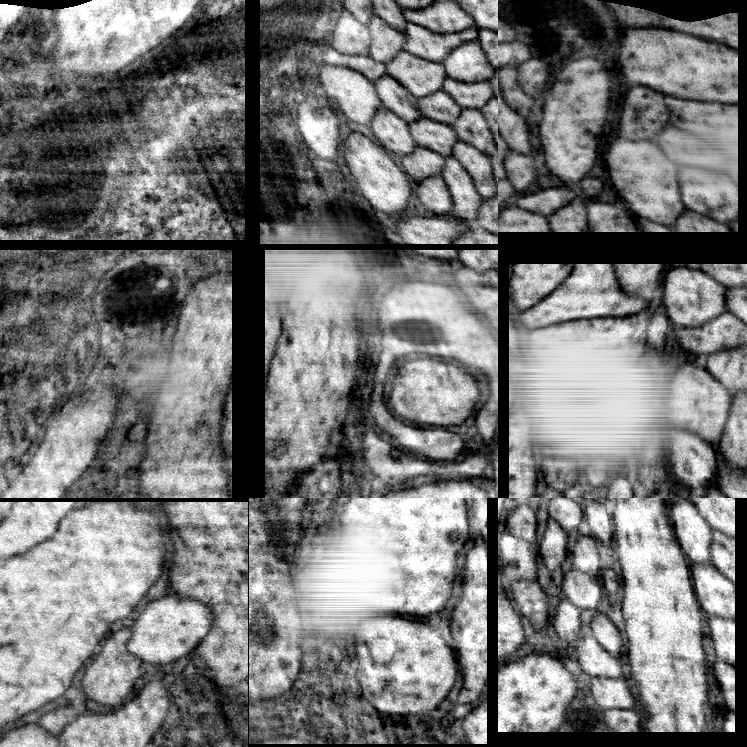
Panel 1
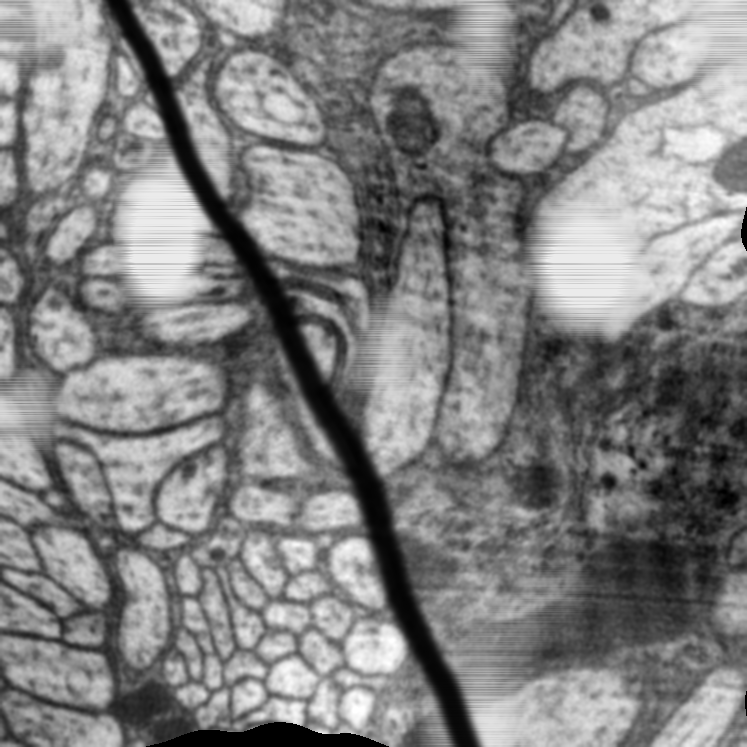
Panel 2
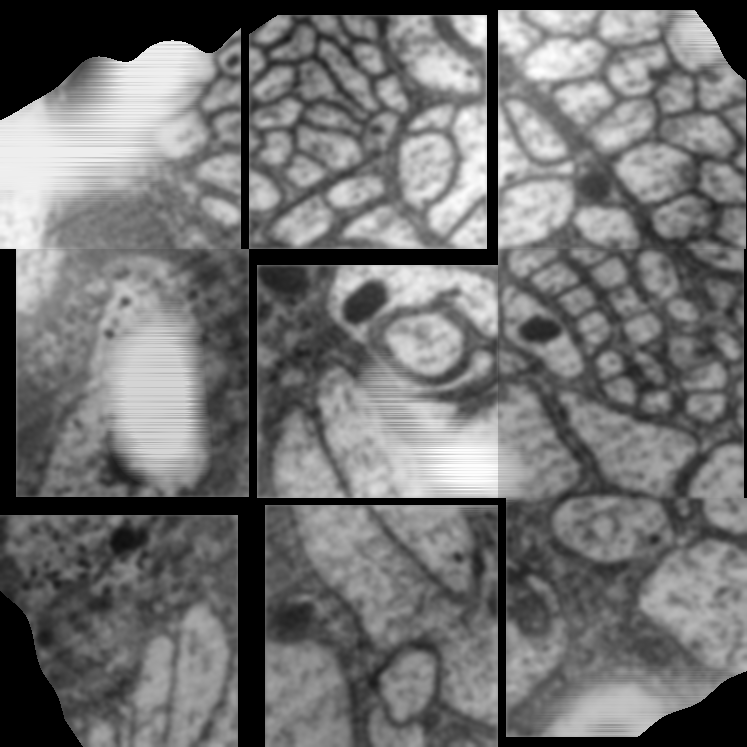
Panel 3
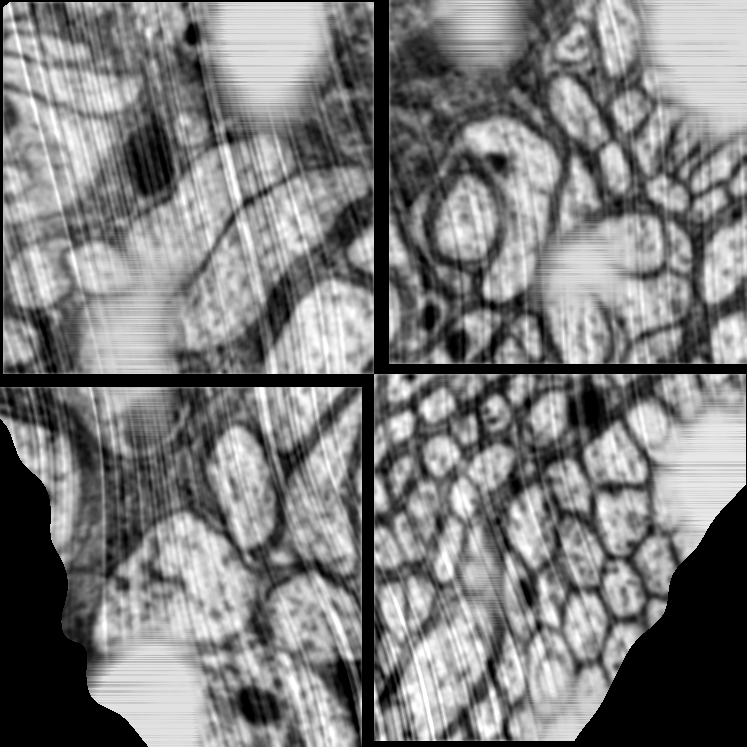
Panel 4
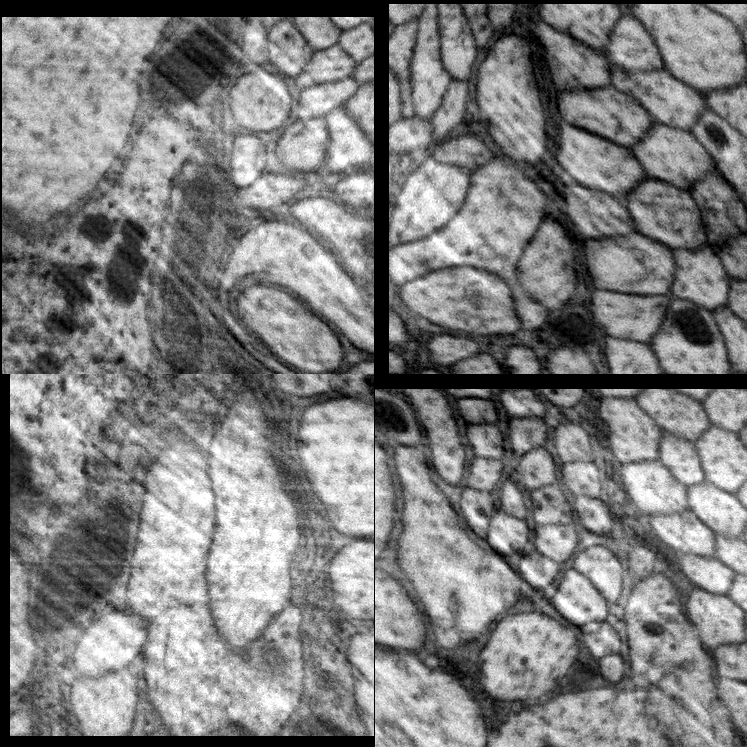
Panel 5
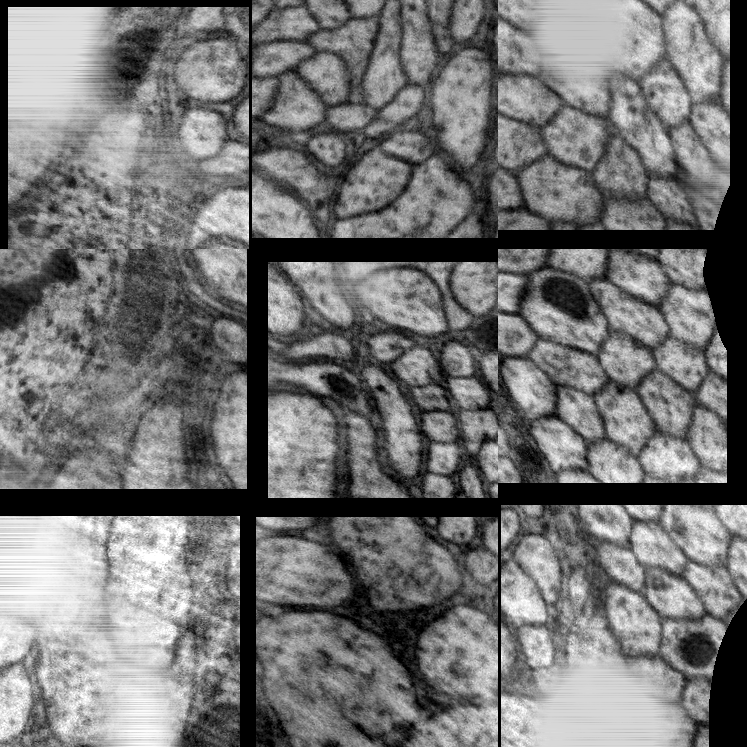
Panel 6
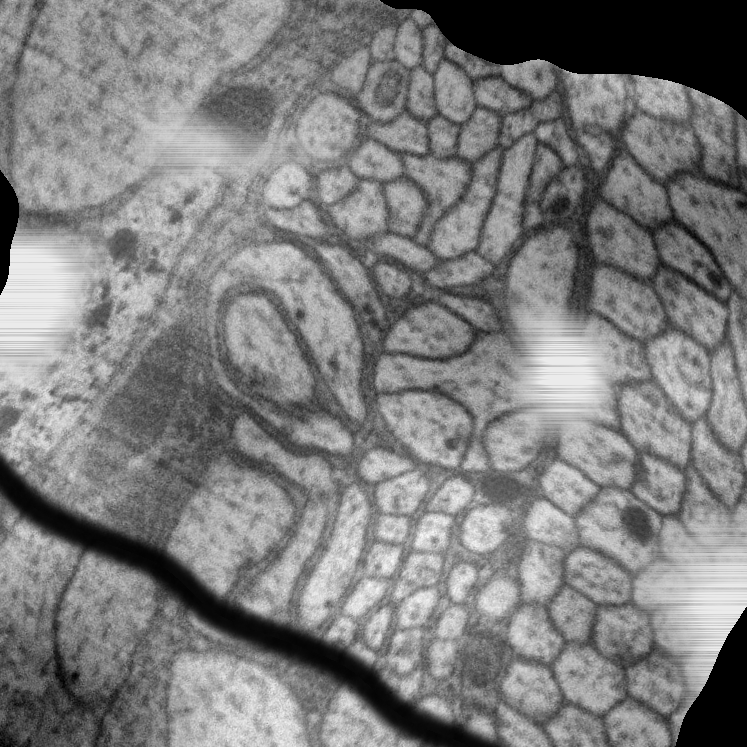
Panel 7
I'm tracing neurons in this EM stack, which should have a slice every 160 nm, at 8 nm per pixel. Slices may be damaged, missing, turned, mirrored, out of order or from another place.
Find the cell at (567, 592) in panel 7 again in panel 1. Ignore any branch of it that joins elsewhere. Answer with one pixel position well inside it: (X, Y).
(727, 557)

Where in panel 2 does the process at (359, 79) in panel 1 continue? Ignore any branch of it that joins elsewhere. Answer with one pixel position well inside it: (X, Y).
(374, 647)

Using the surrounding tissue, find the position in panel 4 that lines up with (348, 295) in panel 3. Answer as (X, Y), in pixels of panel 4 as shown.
(519, 161)

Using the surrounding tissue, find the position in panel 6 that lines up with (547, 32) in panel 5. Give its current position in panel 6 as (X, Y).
(499, 30)

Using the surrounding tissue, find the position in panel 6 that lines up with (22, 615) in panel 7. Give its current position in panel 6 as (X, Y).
(69, 652)

